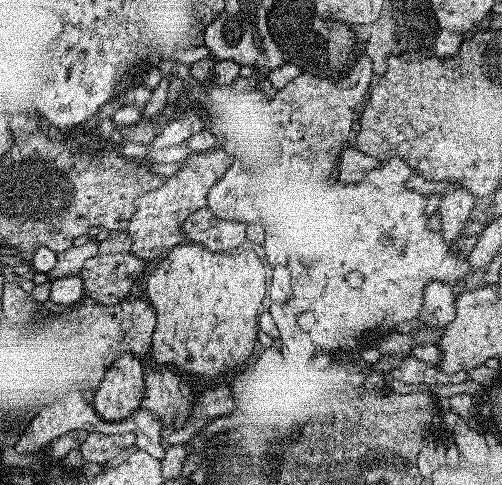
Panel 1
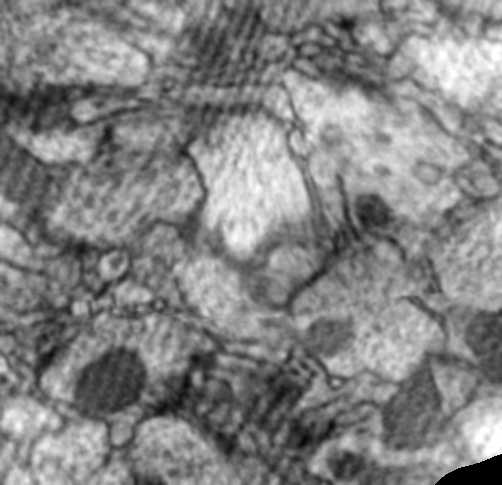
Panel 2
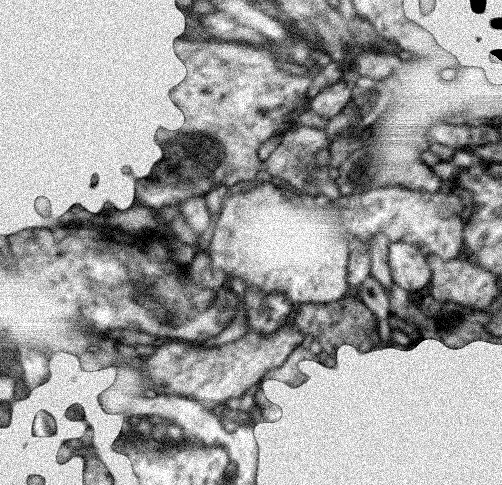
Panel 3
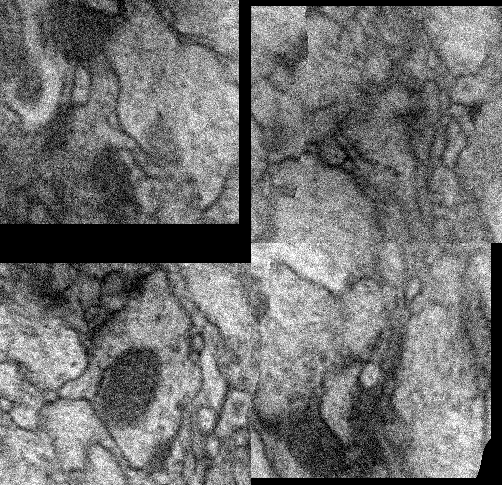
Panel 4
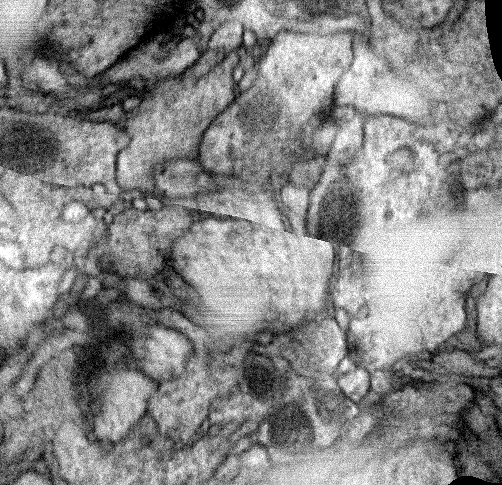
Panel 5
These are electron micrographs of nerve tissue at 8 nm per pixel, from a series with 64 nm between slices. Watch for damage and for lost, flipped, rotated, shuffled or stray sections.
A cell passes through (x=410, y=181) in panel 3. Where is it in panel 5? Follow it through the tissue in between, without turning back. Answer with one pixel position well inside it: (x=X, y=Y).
(x=262, y=385)

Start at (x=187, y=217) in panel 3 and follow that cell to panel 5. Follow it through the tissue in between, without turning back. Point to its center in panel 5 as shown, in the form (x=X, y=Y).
(x=296, y=198)

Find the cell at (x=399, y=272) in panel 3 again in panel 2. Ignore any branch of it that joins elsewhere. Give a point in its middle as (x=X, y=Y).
(x=138, y=131)

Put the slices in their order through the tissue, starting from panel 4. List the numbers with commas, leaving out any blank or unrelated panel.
4, 2, 1, 5, 3

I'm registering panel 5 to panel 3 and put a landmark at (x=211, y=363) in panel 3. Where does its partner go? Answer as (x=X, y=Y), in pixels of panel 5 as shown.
(x=187, y=109)

